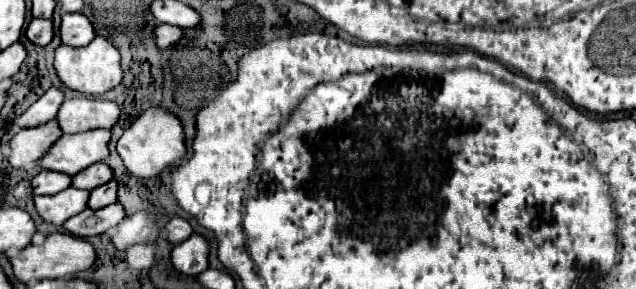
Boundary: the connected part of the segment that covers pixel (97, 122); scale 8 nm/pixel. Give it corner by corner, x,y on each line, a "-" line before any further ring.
73,97
61,103
57,113
57,123
67,135
91,131
91,129
111,129
119,119
119,107
111,101

